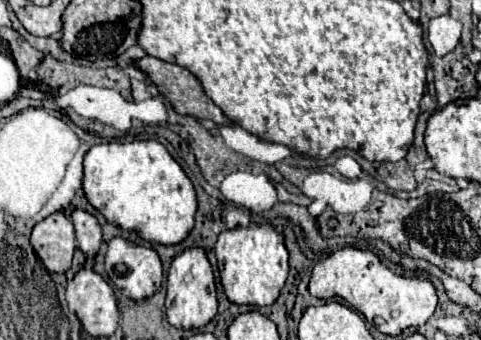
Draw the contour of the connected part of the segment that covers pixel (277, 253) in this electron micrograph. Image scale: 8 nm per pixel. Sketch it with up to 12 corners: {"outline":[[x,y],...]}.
{"outline":[[272,226],[224,230],[216,260],[234,304],[270,306],[288,276]]}

